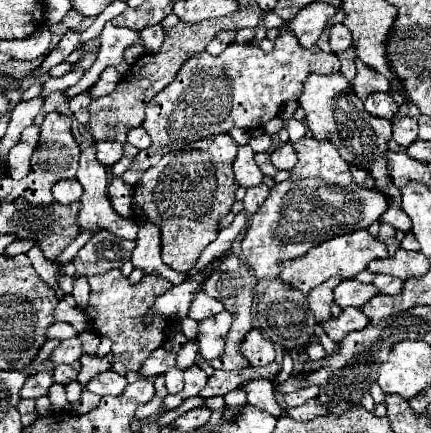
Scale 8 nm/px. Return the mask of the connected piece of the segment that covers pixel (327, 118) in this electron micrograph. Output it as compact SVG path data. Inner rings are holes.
M342 73L308 75L298 103L306 111L306 123L312 131L312 137L332 141L340 157L346 163L358 165L360 169L368 171L376 179L374 189L384 191L384 195L388 195L388 211L380 217L380 223L388 223L394 229L402 229L404 233L412 229L412 221L408 221L408 215L404 215L400 207L400 191L396 189L396 185L392 183L392 177L388 175L388 155L386 153L388 153L388 141L392 139L390 121L370 115L364 109L362 99L354 93L354 89L348 85Z

